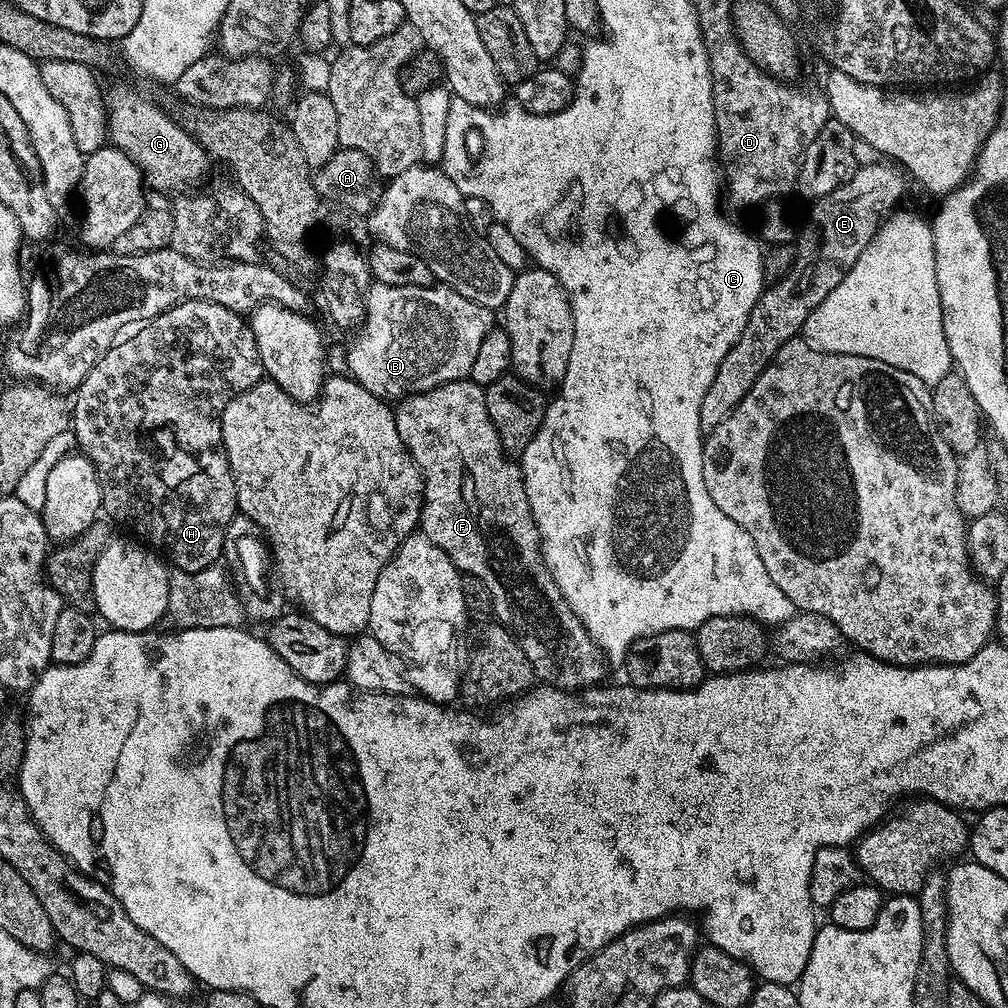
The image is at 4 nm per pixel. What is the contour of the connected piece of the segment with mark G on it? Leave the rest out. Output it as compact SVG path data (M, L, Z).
M116 84L107 89L106 107L111 147L125 152L140 167L145 185L151 191L153 188L156 192L184 194L199 185L196 183L208 172L210 157L193 133L191 136L154 101L147 100L138 89L128 84Z

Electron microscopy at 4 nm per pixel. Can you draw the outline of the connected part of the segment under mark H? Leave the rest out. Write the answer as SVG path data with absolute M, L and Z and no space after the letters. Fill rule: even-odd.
M203 302L204 312L192 308L195 307L177 304L176 307L155 316L154 319L137 327L131 334L125 335L123 339L113 344L110 350L106 350L106 354L102 354L102 358L98 358L98 362L94 362L94 366L86 374L80 387L75 389L76 401L73 399L70 404L70 430L76 436L76 448L87 456L98 474L100 503L103 511L109 512L107 515L113 521L121 520L122 523L135 528L137 532L135 535L141 541L147 542L153 549L163 553L170 561L171 567L181 572L197 572L203 568L211 568L221 559L224 539L229 528L233 527L235 520L232 519L238 516L238 509L236 478L232 475L232 467L228 464L228 456L224 452L219 417L232 398L238 393L245 392L250 386L256 385L264 376L257 340L251 327L246 326L245 317L241 313L226 310L226 306L218 306L214 302Z

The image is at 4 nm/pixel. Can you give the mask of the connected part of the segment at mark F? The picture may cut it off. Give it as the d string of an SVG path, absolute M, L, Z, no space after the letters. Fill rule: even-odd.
M471 378L452 380L449 384L441 384L438 388L431 388L425 392L416 392L413 396L406 396L395 405L398 438L402 438L406 450L412 456L412 461L420 467L420 474L424 477L424 504L420 508L419 531L423 532L426 538L430 538L430 542L434 542L434 546L438 546L438 550L442 550L447 554L454 562L454 566L459 568L465 577L473 576L488 591L488 596L492 599L492 608L496 611L494 613L495 619L513 632L516 636L516 641L522 646L526 658L530 658L530 666L533 673L539 679L541 676L544 679L541 681L545 685L565 690L583 690L599 685L603 681L600 679L604 676L604 668L606 669L604 651L590 638L586 626L582 626L582 622L576 617L574 610L570 610L562 590L558 590L558 586L546 566L544 551L540 548L538 526L534 522L534 514L530 510L530 502L526 498L524 475L519 463L510 458L508 453L504 451L502 442L498 438L498 430L494 430L494 422L490 422L490 414L486 410L484 389L485 385L476 384Z

